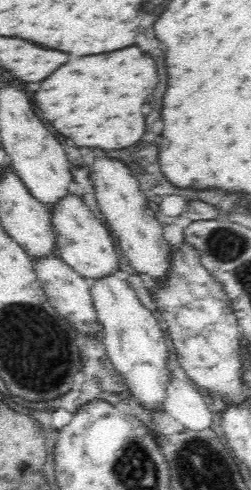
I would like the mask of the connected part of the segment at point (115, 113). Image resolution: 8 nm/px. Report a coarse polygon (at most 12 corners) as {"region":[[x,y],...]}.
{"region":[[139,46],[79,56],[35,94],[77,146],[145,136],[159,82]]}

